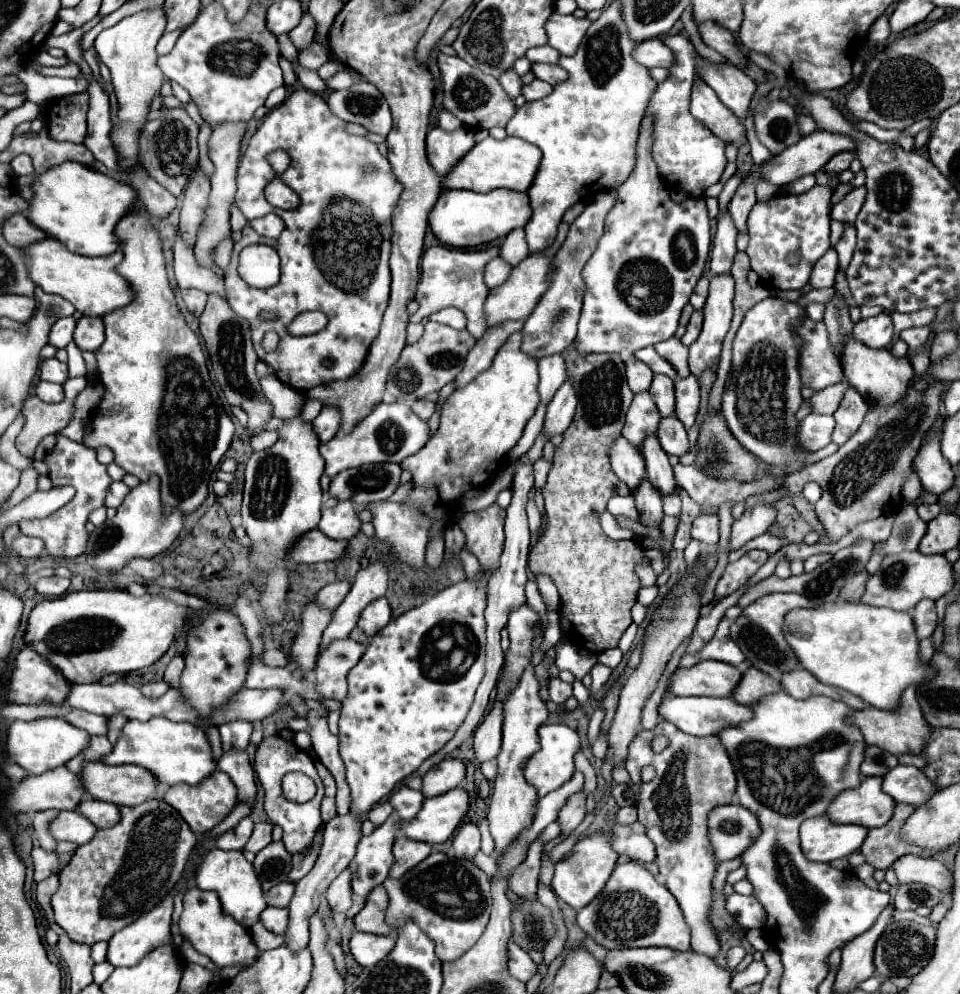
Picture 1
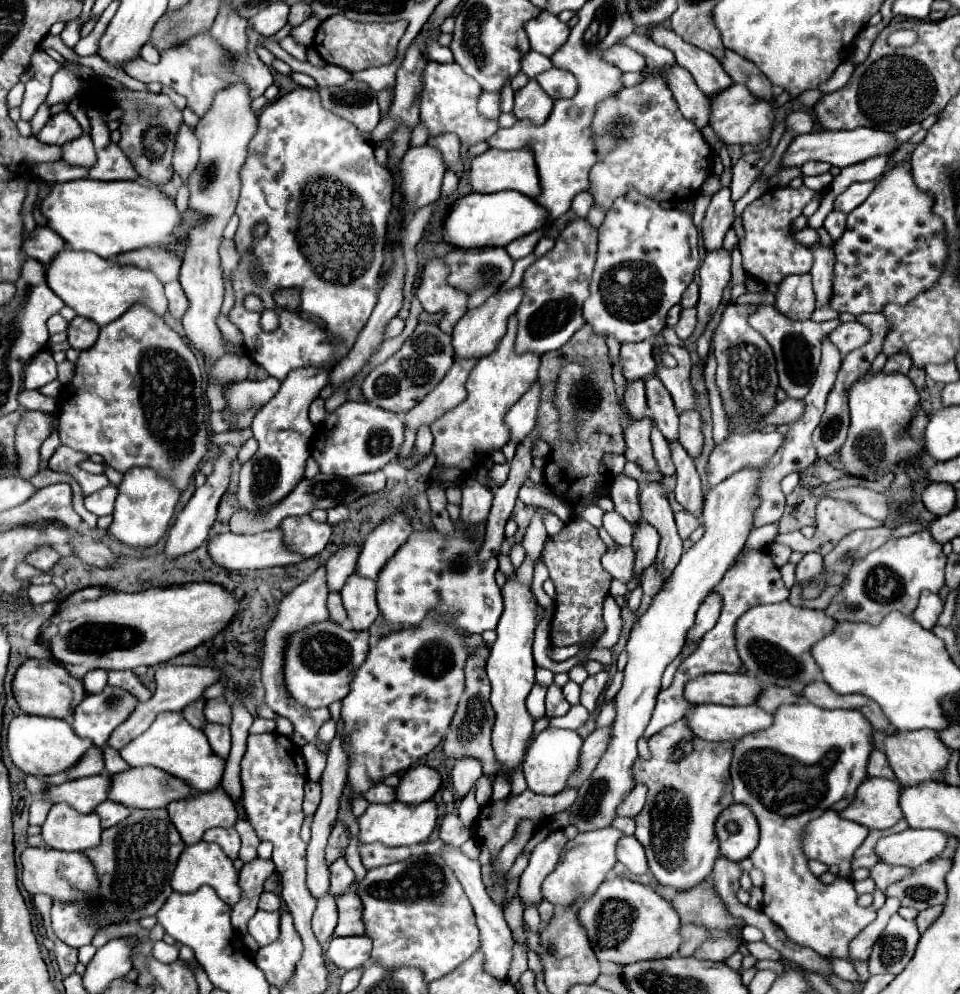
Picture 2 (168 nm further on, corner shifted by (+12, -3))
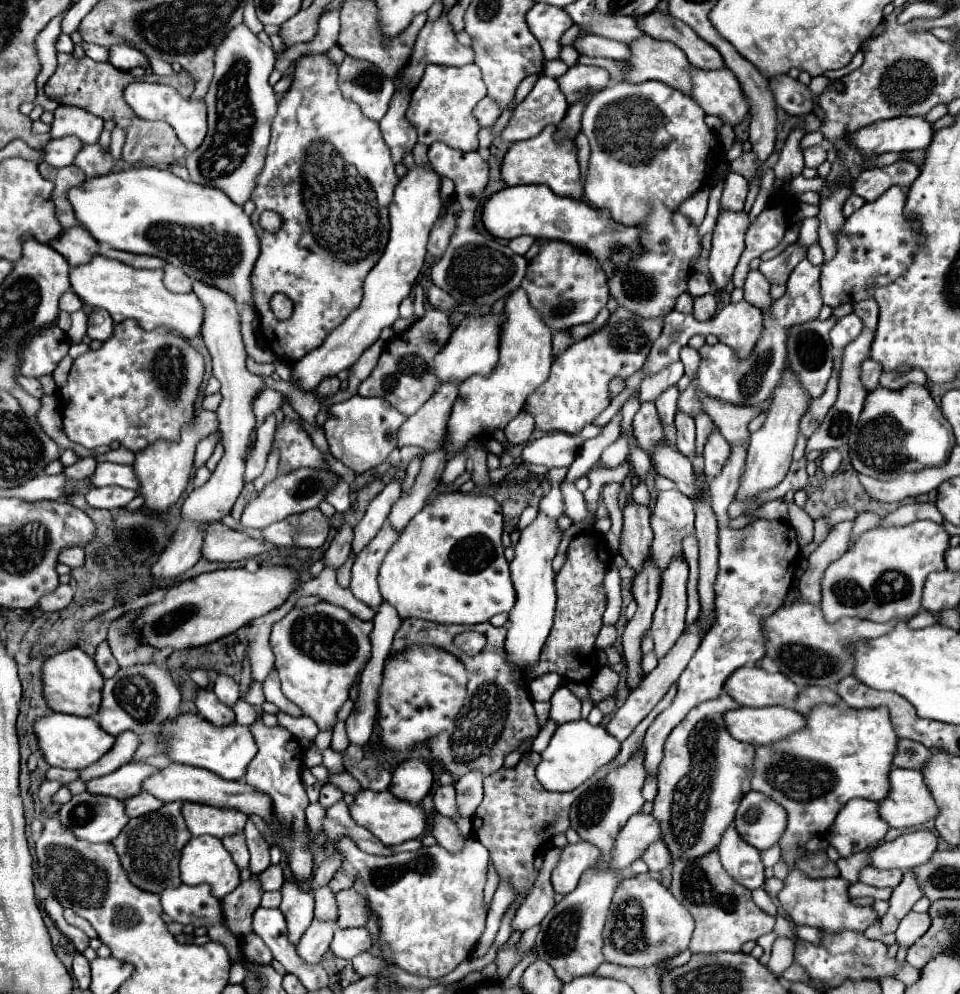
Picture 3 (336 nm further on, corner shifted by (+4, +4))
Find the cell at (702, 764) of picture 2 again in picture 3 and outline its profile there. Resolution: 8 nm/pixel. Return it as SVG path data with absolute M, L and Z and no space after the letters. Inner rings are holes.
M728 695L704 701L672 729L664 745L652 817L660 823L662 841L674 859L696 859L718 849L720 837L734 821L734 813L744 795L744 783L752 777L754 747L732 739L724 727L722 715L730 709L736 709L736 703Z

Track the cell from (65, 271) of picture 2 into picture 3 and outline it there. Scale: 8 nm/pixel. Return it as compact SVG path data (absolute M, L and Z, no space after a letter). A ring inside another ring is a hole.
M100 253L92 257L92 261L72 267L70 269L70 285L72 291L90 307L106 309L114 323L124 319L136 319L142 329L154 329L160 325L170 327L178 335L192 339L200 335L202 325L202 303L194 293L178 295L164 287L162 283L164 271L162 269L134 269L116 259L108 259Z

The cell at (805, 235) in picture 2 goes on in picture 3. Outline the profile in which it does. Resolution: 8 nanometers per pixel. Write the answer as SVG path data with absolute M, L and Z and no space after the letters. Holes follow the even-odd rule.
M800 243L788 245L778 257L770 259L770 261L762 261L760 263L760 273L764 273L764 277L770 283L780 283L784 285L790 277L790 273L794 271L794 267L806 257L806 247Z

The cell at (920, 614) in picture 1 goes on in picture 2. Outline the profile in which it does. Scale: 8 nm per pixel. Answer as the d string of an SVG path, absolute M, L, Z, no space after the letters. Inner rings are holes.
M924 590L920 594L920 602L918 602L918 608L912 612L912 618L926 630L930 630L936 622L938 622L938 616L944 608L944 600L940 598L940 594L934 594L934 592L928 592Z

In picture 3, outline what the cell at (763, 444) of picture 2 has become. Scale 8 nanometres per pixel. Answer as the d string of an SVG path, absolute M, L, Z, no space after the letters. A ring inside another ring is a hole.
M730 445L730 457L726 465L722 467L720 475L712 477L708 483L712 507L714 507L714 513L718 517L718 527L720 527L720 533L718 533L720 571L714 581L716 617L714 617L714 625L702 639L698 651L694 653L688 667L680 675L678 693L672 705L664 709L646 731L646 737L644 737L646 763L644 765L648 773L658 771L658 763L662 759L666 737L688 715L688 711L704 701L710 701L722 695L722 685L734 669L744 667L744 665L754 665L758 659L764 657L764 637L760 633L760 619L768 613L774 613L782 605L794 581L794 571L798 565L798 543L790 535L790 531L794 529L788 521L756 519L746 529L728 527L730 519L726 517L726 509L734 501L738 479L744 467L744 459L746 459L746 445Z

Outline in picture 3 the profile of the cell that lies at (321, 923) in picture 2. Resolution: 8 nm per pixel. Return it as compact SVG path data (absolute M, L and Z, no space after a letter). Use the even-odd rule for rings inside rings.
M314 917L312 925L298 943L298 955L308 963L320 963L320 957L330 947L334 929L336 929L336 921L316 921Z

